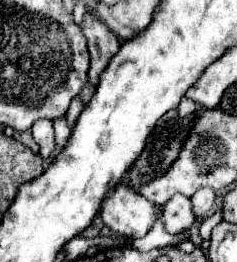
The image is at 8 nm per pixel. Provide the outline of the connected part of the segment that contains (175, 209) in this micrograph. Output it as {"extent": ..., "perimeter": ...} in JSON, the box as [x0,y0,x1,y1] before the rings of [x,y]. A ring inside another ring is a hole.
{"extent":[162,195,194,235],"perimeter":[[[174,195],[170,201],[166,201],[162,205],[162,223],[164,223],[164,229],[172,235],[176,235],[182,229],[190,227],[194,223],[190,197]]]}

